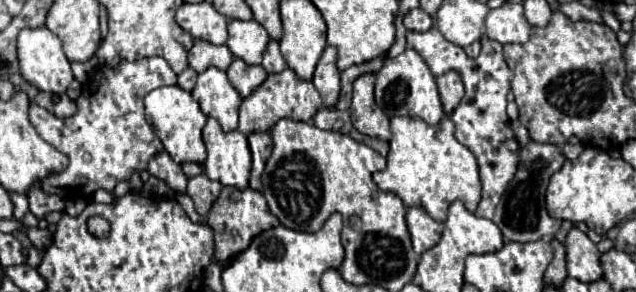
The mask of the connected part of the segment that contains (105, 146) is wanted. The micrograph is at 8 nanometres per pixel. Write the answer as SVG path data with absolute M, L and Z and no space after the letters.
M145 57L137 61L119 61L117 67L101 65L93 73L91 81L85 83L73 117L59 119L31 101L29 121L37 133L69 157L67 169L43 179L41 189L45 193L59 195L65 201L91 197L97 189L111 193L119 181L129 181L133 171L147 169L147 163L155 155L163 153L165 147L145 119L143 97L151 89L175 83L177 75L163 57Z

